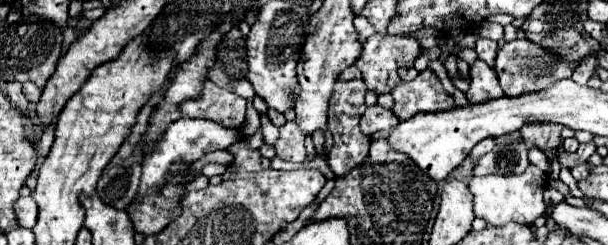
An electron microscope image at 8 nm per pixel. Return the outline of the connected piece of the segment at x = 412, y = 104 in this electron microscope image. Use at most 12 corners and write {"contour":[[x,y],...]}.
{"contour":[[425,69],[391,89],[393,113],[449,111],[455,97]]}

